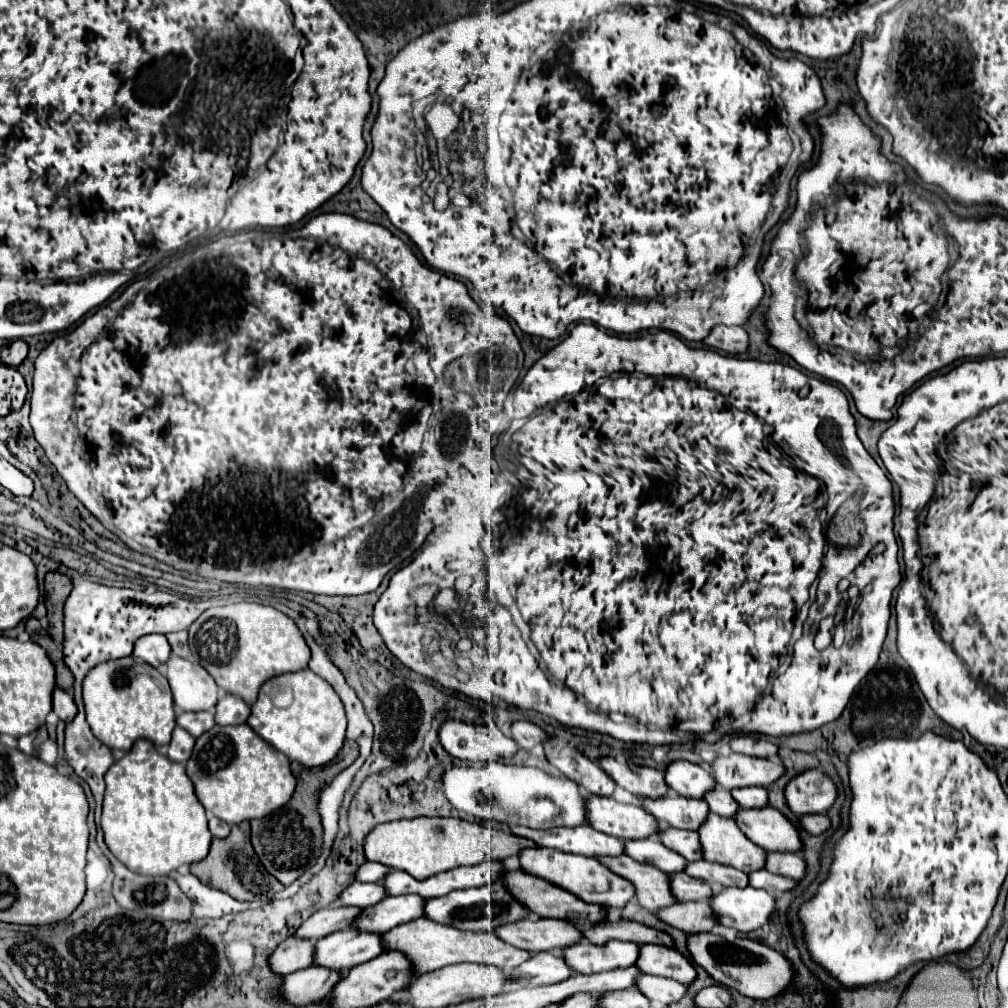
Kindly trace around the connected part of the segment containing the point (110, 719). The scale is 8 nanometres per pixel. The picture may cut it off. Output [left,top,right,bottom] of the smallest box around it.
[82,657,176,751]

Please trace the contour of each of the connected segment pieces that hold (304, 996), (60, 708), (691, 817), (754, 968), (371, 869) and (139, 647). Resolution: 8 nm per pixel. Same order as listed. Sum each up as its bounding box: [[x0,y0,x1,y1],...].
[[280,965,344,1007],[54,689,78,723],[644,793,710,831],[688,933,794,999],[356,861,390,883],[134,635,172,667]]

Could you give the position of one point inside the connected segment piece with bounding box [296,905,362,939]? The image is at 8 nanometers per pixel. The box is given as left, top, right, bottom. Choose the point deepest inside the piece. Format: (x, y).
(322, 923)

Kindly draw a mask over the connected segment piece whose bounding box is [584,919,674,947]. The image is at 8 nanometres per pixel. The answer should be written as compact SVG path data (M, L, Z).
M624 919L602 923L602 927L590 927L590 931L584 931L584 937L590 943L604 943L606 939L626 939L640 945L658 943L658 945L674 947L674 939L668 933L636 921L624 921Z

